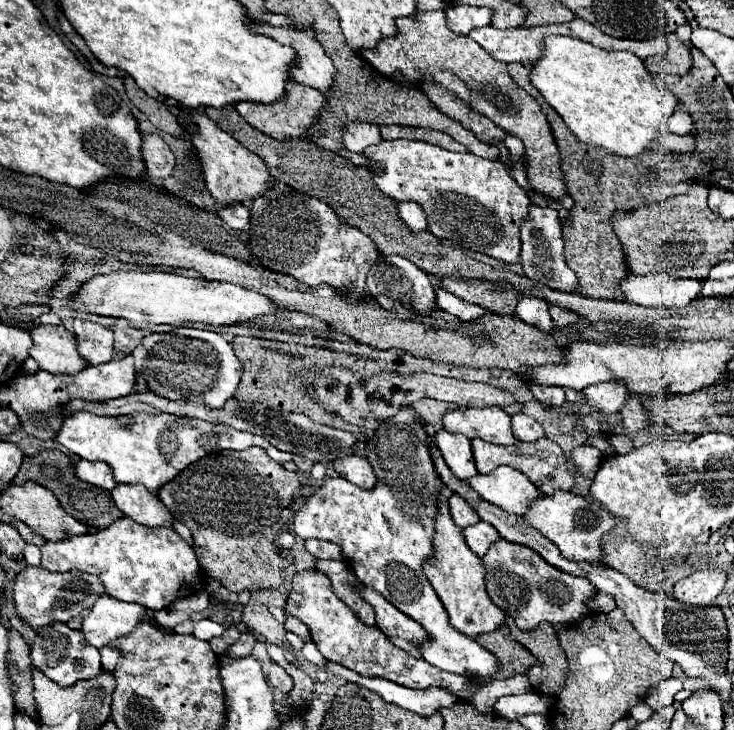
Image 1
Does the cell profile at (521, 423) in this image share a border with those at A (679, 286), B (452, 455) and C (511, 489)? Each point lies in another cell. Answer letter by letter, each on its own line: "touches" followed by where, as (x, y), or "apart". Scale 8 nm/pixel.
A: apart
B: apart
C: apart

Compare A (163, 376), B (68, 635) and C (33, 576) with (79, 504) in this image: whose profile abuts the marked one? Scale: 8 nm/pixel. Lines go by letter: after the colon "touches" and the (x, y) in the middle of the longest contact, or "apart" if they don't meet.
A: apart
B: apart
C: apart

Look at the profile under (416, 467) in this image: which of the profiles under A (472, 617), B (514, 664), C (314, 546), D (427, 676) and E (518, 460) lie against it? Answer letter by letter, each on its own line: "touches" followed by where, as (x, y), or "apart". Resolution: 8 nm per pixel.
A: touches (429, 581)
B: touches (490, 652)
C: touches (330, 542)
D: touches (447, 670)
E: apart

